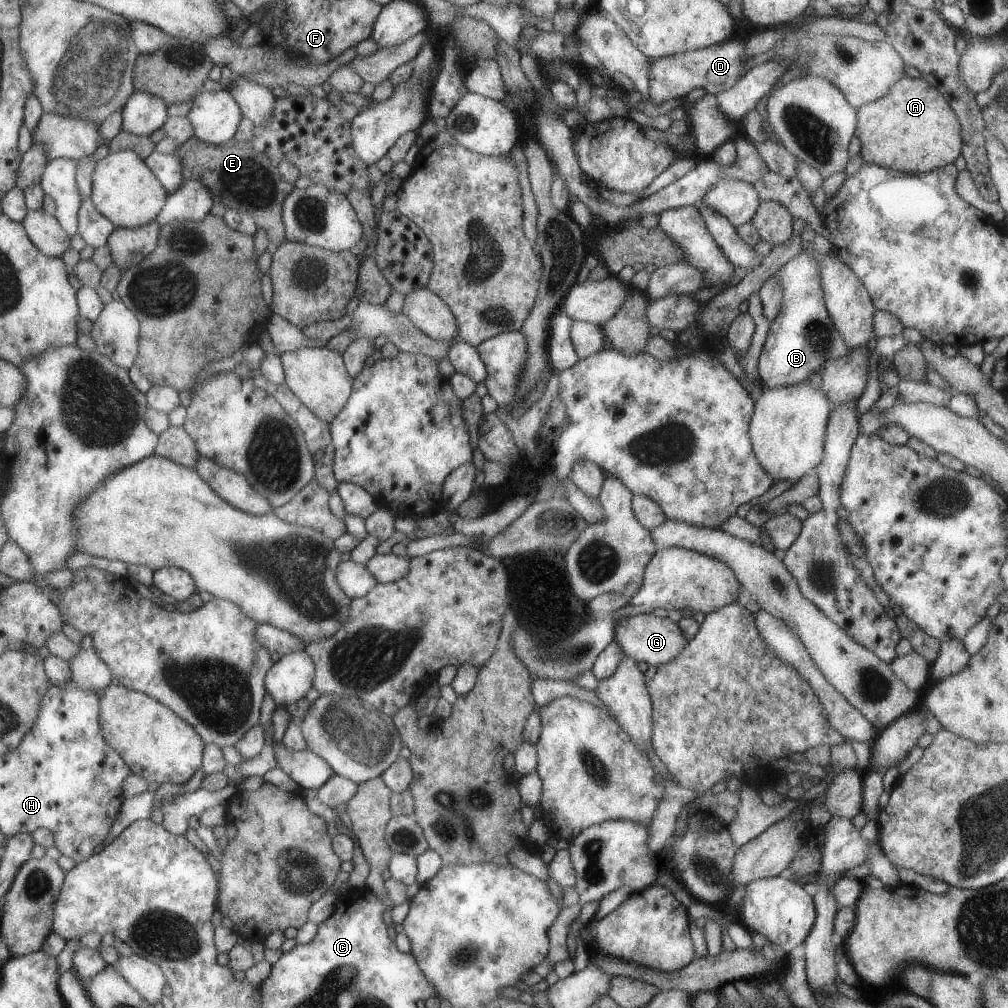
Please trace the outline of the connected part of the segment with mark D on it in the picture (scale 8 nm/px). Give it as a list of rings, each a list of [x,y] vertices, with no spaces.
[[[726,40],[705,49],[680,52],[664,58],[650,59],[650,92],[648,99],[660,105],[674,98],[685,99],[686,95],[696,88],[704,88],[710,94],[718,94],[736,86],[744,78],[745,65],[751,58],[746,55],[746,42]]]

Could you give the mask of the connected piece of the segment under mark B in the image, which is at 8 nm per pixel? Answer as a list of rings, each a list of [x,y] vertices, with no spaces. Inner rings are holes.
[[[802,251],[784,264],[776,278],[784,290],[782,308],[771,321],[770,330],[758,360],[758,378],[768,390],[794,386],[810,380],[812,374],[821,374],[827,360],[836,360],[850,352],[846,340],[836,330],[825,305],[820,264],[810,252]]]

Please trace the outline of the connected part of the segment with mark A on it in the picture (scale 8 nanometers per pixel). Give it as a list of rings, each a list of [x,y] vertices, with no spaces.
[[[905,74],[891,86],[886,96],[863,104],[858,109],[857,117],[858,124],[854,135],[861,142],[860,154],[866,164],[876,164],[905,173],[924,174],[954,163],[961,154],[962,127],[958,116],[954,114],[945,96],[924,79]]]

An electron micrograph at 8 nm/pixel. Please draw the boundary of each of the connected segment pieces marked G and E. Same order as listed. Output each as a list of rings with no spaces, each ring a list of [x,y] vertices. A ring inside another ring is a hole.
[[[652,613],[624,616],[616,622],[613,633],[614,640],[618,641],[623,652],[637,663],[648,663],[653,669],[674,660],[682,648],[686,648],[689,640],[682,634],[679,623],[674,623],[668,617],[656,617]]]
[[[193,135],[186,142],[179,145],[174,154],[178,156],[178,160],[180,160],[180,164],[182,164],[183,182],[190,180],[190,177],[194,178],[194,180],[200,180],[200,182],[210,190],[214,202],[224,204],[227,209],[239,210],[250,214],[250,216],[254,218],[256,226],[260,230],[266,230],[269,242],[279,245],[286,240],[282,216],[283,202],[286,196],[295,189],[295,186],[293,184],[288,184],[288,182],[280,176],[278,165],[274,164],[268,156],[260,154],[260,152],[254,152],[254,148],[252,148],[250,141],[238,142],[232,137],[230,140],[226,140],[225,143],[213,145],[201,141]]]

